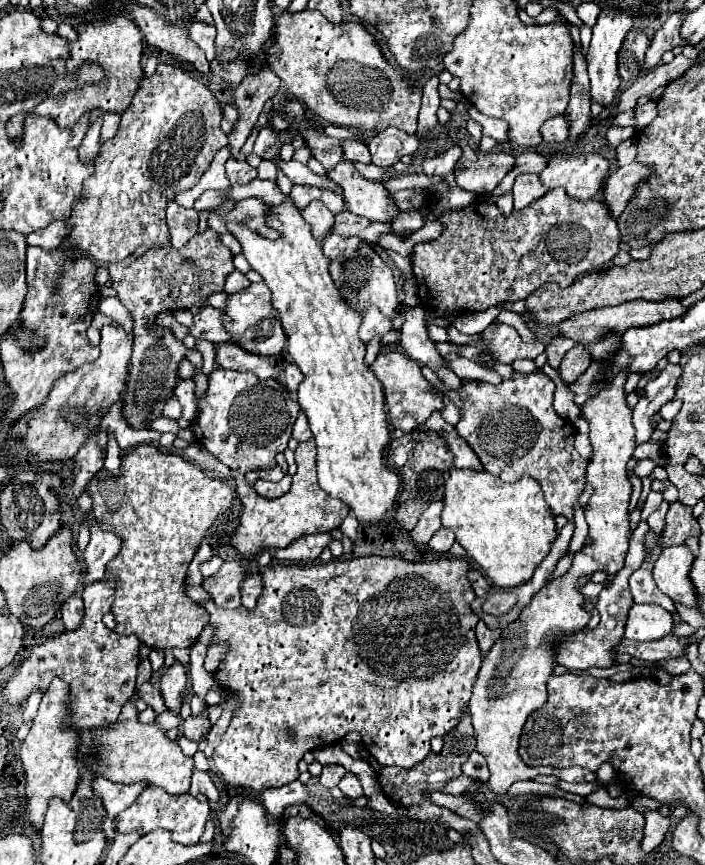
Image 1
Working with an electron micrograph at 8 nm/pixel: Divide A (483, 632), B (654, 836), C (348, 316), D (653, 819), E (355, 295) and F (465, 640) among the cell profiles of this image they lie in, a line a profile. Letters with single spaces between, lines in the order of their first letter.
A
B D
C
E
F

